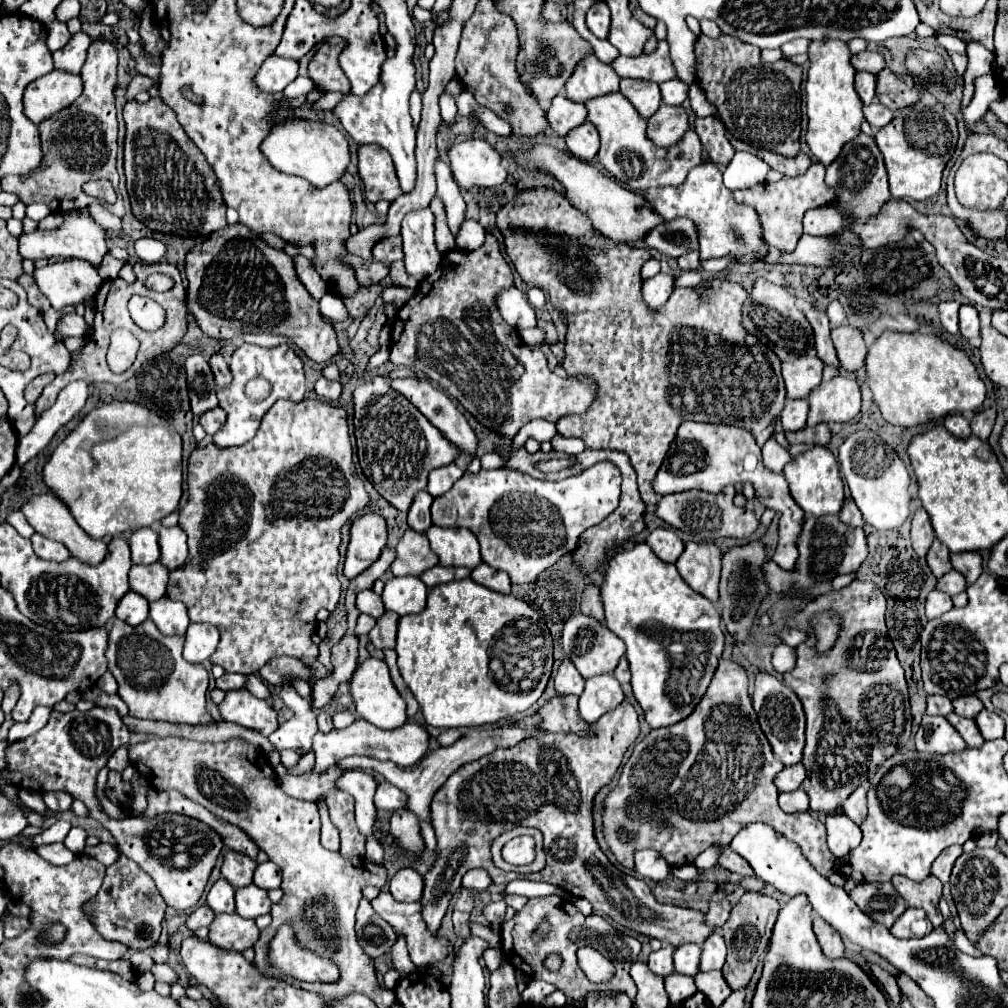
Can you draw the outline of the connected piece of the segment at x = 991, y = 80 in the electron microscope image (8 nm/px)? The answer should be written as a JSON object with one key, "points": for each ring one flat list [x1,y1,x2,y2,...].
{"points":[[985,74,975,80,975,96,973,96,971,104,963,110,967,134,973,134,973,126,977,124,977,120,985,114,991,100,997,100,999,96,1001,96,1001,88,993,74]]}

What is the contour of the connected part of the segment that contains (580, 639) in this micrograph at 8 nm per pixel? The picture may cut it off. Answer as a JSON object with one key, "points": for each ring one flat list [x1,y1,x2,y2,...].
{"points":[[585,614,573,616,565,622,561,644,563,644,563,652,571,658,571,662,585,680,599,674,613,674,613,670,619,664,619,658,625,654,625,644,613,632,609,632,605,624]]}

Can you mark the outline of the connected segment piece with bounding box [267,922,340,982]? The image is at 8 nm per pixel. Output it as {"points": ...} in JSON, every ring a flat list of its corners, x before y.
{"points":[[285,922,269,942,267,962,281,976,306,982,334,982,340,970,333,958,299,946,293,924]]}

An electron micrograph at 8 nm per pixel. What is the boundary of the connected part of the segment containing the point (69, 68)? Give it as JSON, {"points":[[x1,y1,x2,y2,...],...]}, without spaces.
{"points":[[83,32,73,34,73,38,65,44,65,48,61,48,61,50,57,50,57,54,53,54,55,68,65,70,69,74,79,74,81,66,85,64,89,44,91,44,91,38,87,34,83,34]]}

